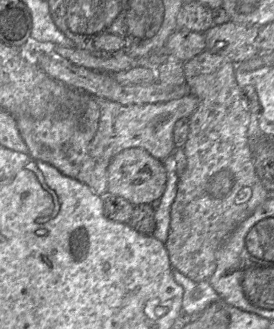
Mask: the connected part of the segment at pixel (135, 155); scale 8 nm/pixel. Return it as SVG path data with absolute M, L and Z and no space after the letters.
M129 148L111 161L107 169L108 194L123 197L134 206L151 204L162 198L167 184L167 171L164 163L154 158L143 148Z

